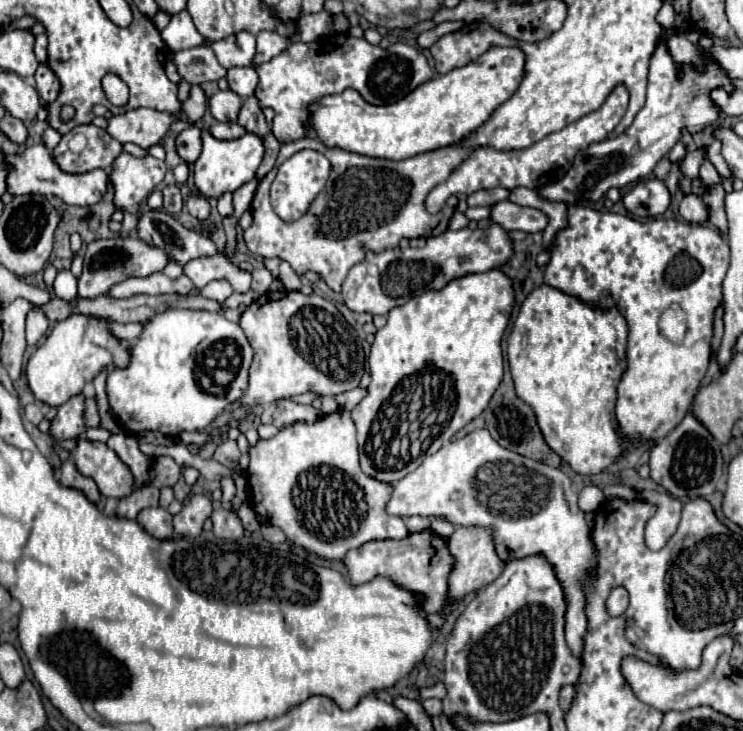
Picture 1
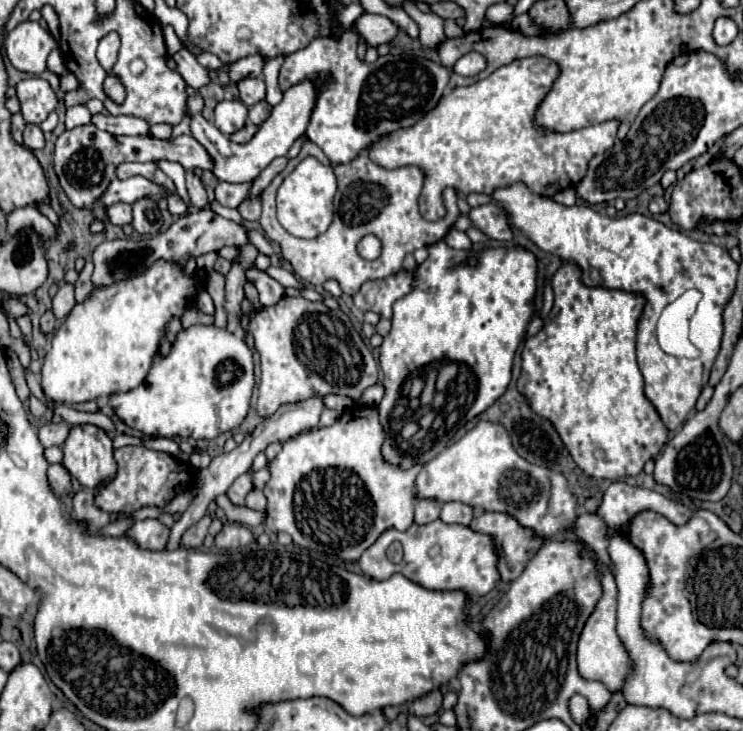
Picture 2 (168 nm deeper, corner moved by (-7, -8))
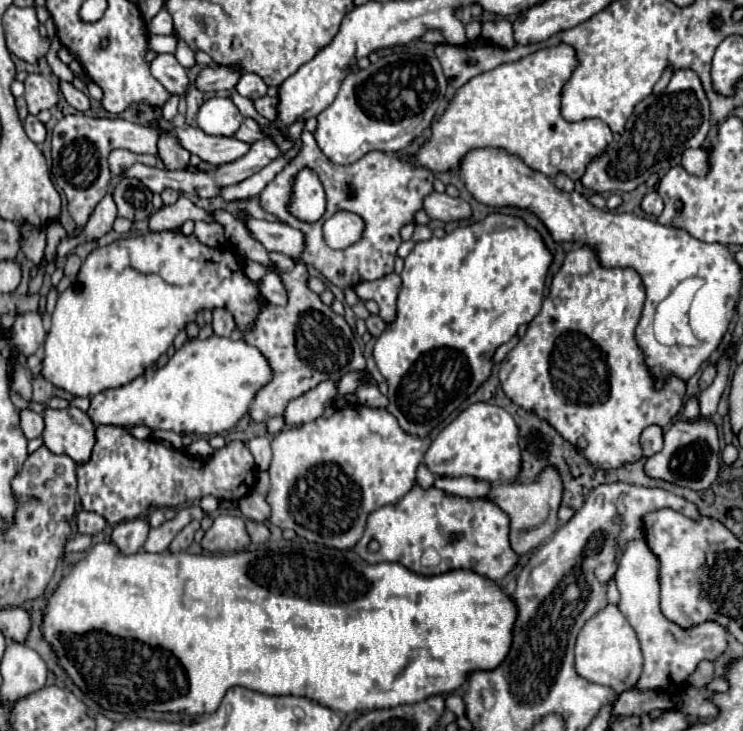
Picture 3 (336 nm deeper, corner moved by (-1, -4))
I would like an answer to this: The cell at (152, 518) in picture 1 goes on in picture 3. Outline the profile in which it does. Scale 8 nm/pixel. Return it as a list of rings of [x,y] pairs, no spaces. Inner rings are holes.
[[[143,517],[131,519],[131,521],[123,521],[119,523],[113,533],[111,533],[111,541],[121,549],[121,553],[131,555],[143,549],[145,539],[149,535],[149,523]]]

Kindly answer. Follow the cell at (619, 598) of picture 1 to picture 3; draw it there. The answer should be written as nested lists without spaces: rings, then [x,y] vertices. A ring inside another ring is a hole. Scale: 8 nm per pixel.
[[[643,539],[627,541],[617,565],[615,581],[621,593],[619,611],[635,629],[643,651],[643,673],[635,685],[637,691],[669,691],[677,693],[687,677],[703,659],[715,661],[727,649],[727,631],[717,623],[703,623],[693,629],[681,629],[667,621],[659,609],[659,561]]]

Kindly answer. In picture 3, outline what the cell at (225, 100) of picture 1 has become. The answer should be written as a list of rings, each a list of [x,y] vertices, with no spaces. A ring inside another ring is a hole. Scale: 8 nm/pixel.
[[[211,97],[199,109],[197,123],[207,135],[231,137],[239,129],[243,115],[229,97]]]

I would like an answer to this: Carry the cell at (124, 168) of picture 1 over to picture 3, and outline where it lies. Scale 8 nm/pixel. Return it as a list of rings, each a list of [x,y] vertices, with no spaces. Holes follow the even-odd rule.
[[[113,149],[111,155],[109,155],[109,169],[111,169],[113,175],[121,175],[125,169],[129,169],[135,163],[155,167],[157,157],[155,155],[137,155],[137,153],[131,153],[127,149]]]

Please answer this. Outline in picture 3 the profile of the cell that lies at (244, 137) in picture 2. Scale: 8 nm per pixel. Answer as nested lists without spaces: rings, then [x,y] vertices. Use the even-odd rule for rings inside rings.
[[[245,119],[245,121],[241,123],[241,127],[239,127],[239,131],[235,133],[235,137],[241,139],[241,141],[245,141],[245,143],[255,143],[255,141],[259,141],[263,135],[261,135],[261,127],[257,125],[255,119]]]

